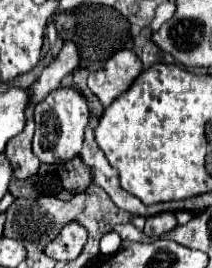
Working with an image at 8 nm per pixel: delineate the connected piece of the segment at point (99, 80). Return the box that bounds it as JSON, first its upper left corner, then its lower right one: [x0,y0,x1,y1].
[89,50,141,108]

